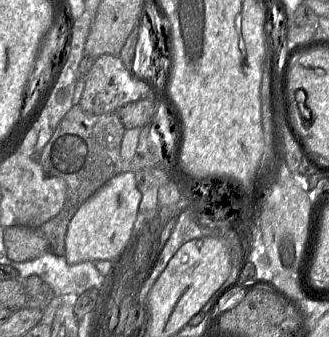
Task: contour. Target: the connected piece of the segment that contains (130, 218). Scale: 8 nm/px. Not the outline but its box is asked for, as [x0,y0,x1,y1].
[65,171,141,265]

